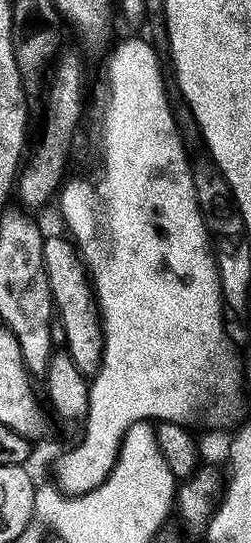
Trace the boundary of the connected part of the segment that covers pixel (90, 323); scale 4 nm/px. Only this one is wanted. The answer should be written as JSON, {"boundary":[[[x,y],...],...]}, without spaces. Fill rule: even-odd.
{"boundary":[[[48,233],[44,237],[44,272],[51,289],[57,326],[60,331],[63,329],[63,338],[67,341],[67,354],[80,372],[94,376],[99,373],[99,366],[103,363],[103,319],[99,317],[95,288],[79,247],[70,237],[60,234]]]}

